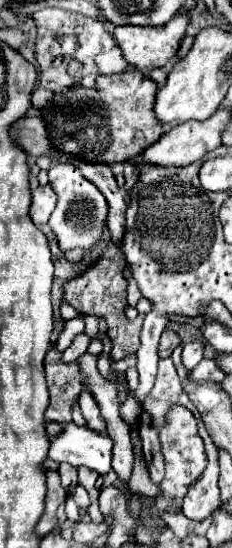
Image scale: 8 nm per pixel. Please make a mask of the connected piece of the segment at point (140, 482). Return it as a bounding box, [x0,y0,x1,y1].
[131,446,161,496]

